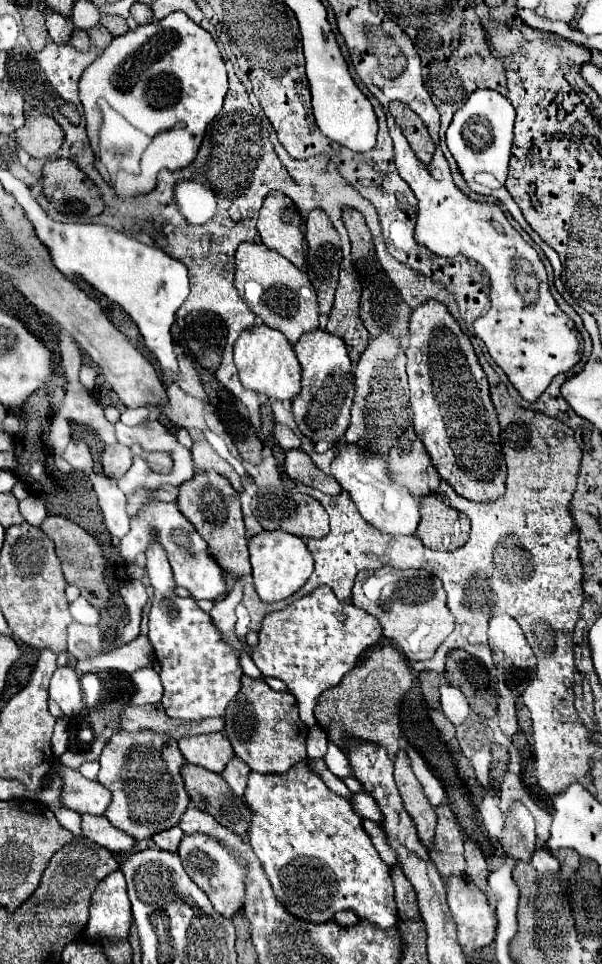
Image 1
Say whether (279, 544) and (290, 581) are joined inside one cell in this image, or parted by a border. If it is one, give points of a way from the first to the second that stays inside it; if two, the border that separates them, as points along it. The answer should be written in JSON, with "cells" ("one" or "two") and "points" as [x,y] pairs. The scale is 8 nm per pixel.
{"cells":"one","points":[[285,563]]}

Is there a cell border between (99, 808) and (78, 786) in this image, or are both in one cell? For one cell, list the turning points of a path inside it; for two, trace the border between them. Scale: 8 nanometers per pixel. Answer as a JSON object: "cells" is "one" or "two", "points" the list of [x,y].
{"cells":"one","points":[[97,808],[89,797]]}

